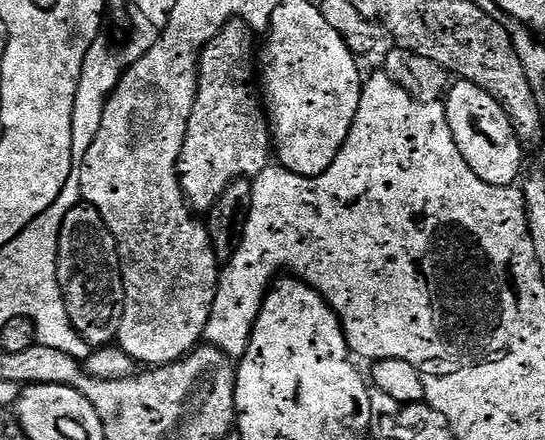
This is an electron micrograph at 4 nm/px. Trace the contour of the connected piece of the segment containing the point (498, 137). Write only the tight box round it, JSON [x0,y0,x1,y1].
[443,79,523,188]

